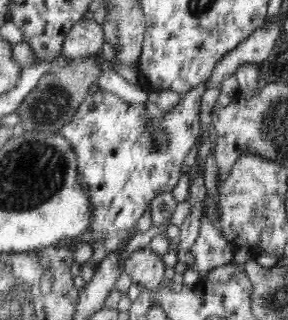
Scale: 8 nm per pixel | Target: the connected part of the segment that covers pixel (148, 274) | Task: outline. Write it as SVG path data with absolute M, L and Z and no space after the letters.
M149 245L138 248L124 260L123 270L132 277L134 283L148 289L155 289L165 278L162 255L155 254Z

